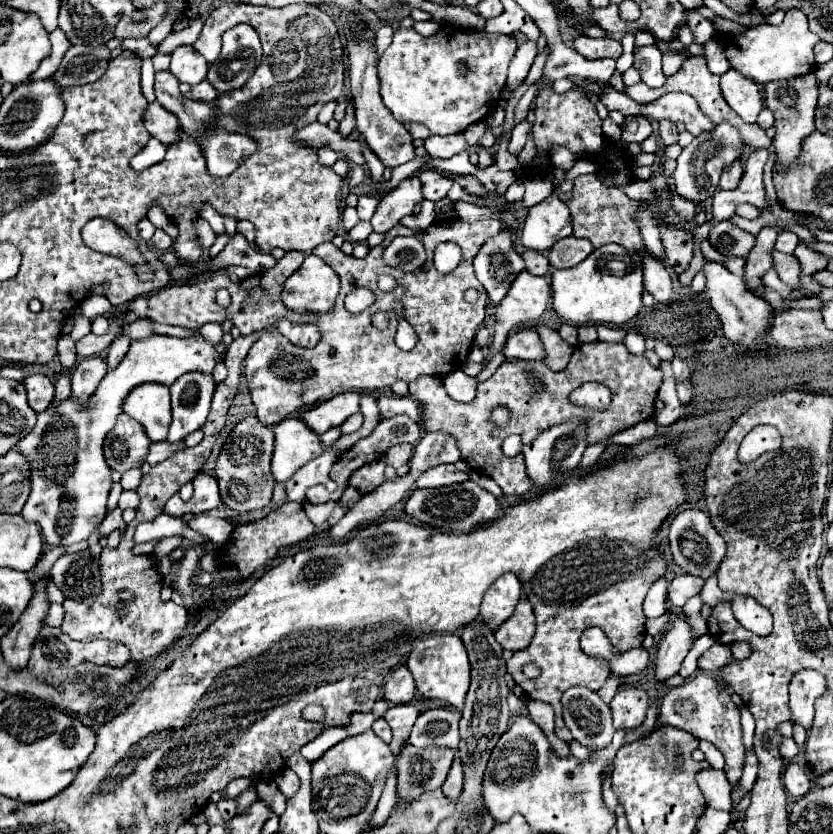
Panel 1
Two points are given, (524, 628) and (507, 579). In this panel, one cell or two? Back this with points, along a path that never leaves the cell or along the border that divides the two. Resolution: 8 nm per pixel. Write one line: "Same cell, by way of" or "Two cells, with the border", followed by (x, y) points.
Two cells, with the border (494, 631), (514, 613), (516, 604), (524, 596)

